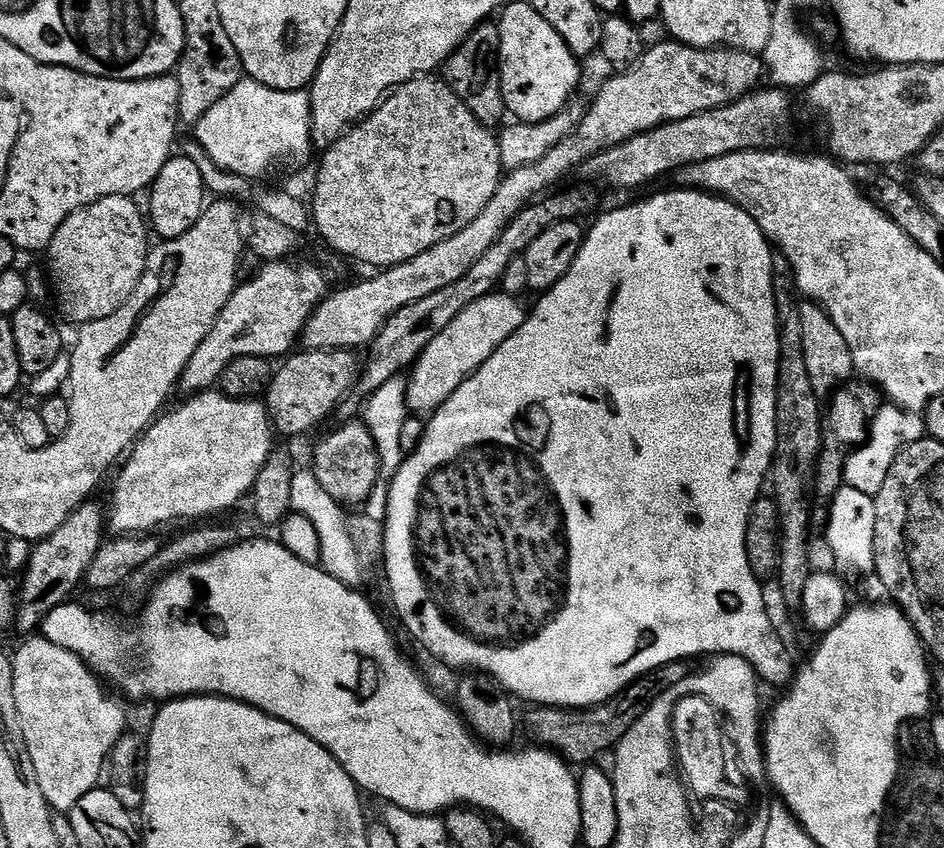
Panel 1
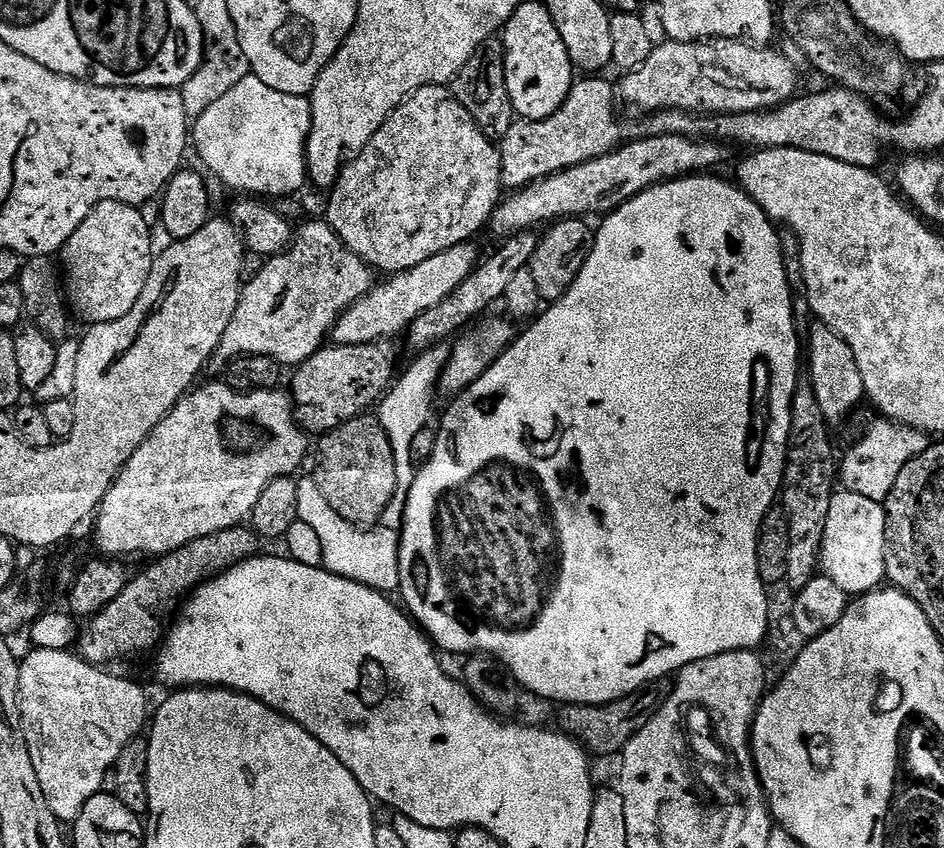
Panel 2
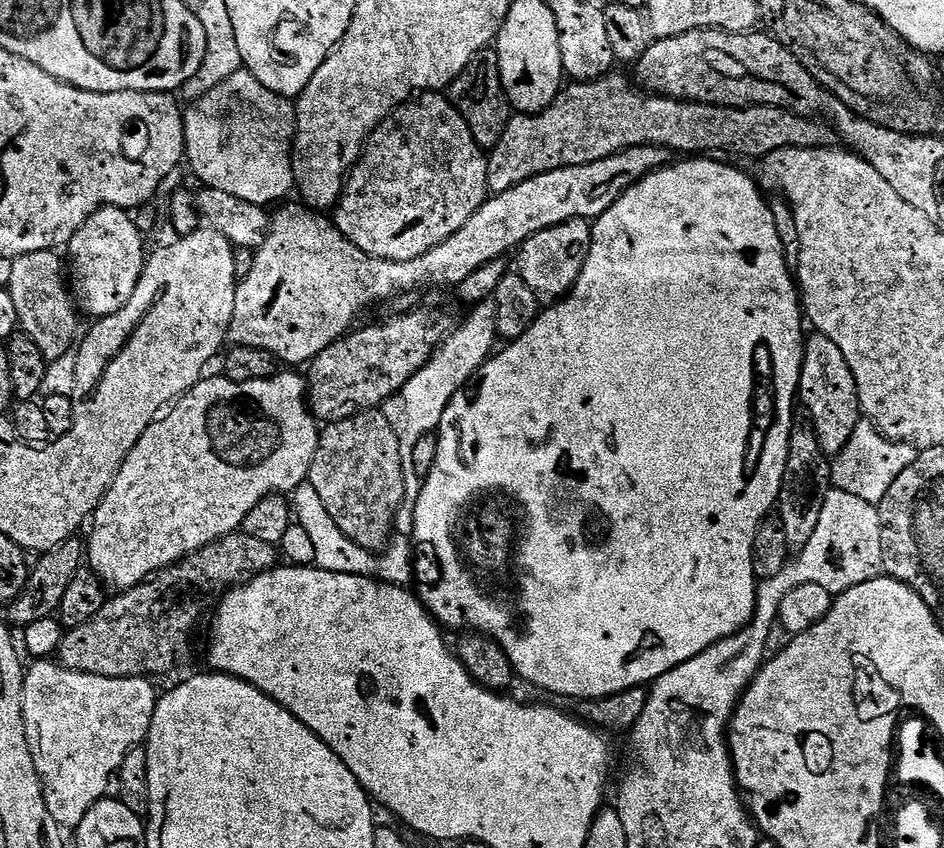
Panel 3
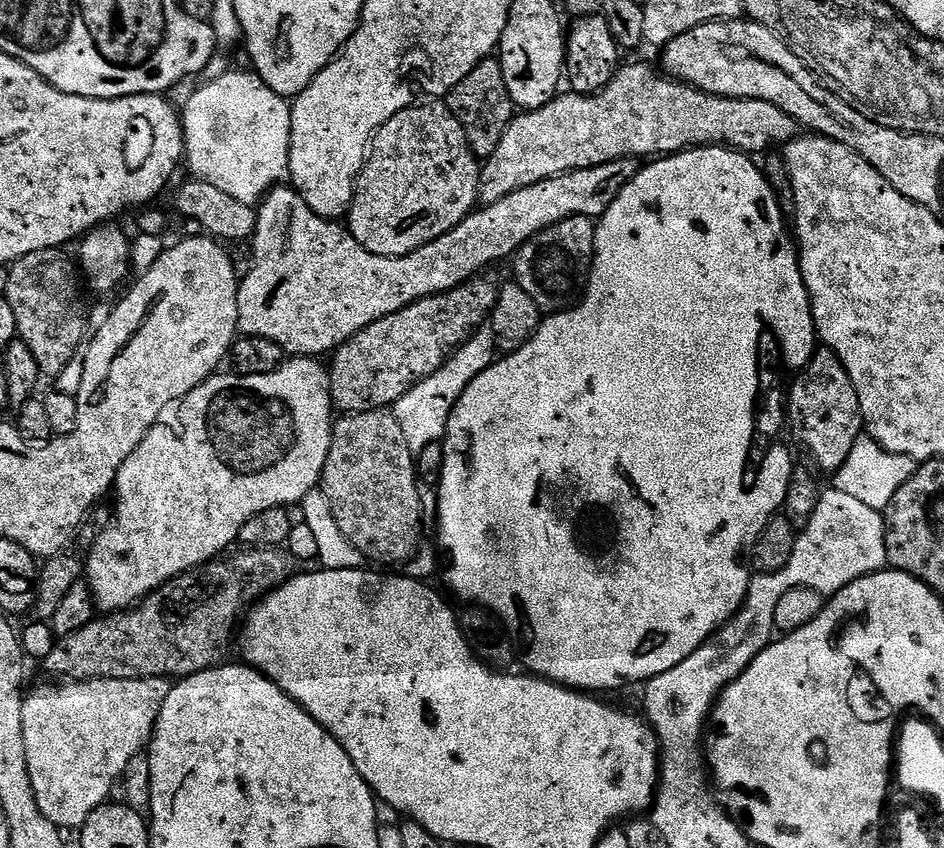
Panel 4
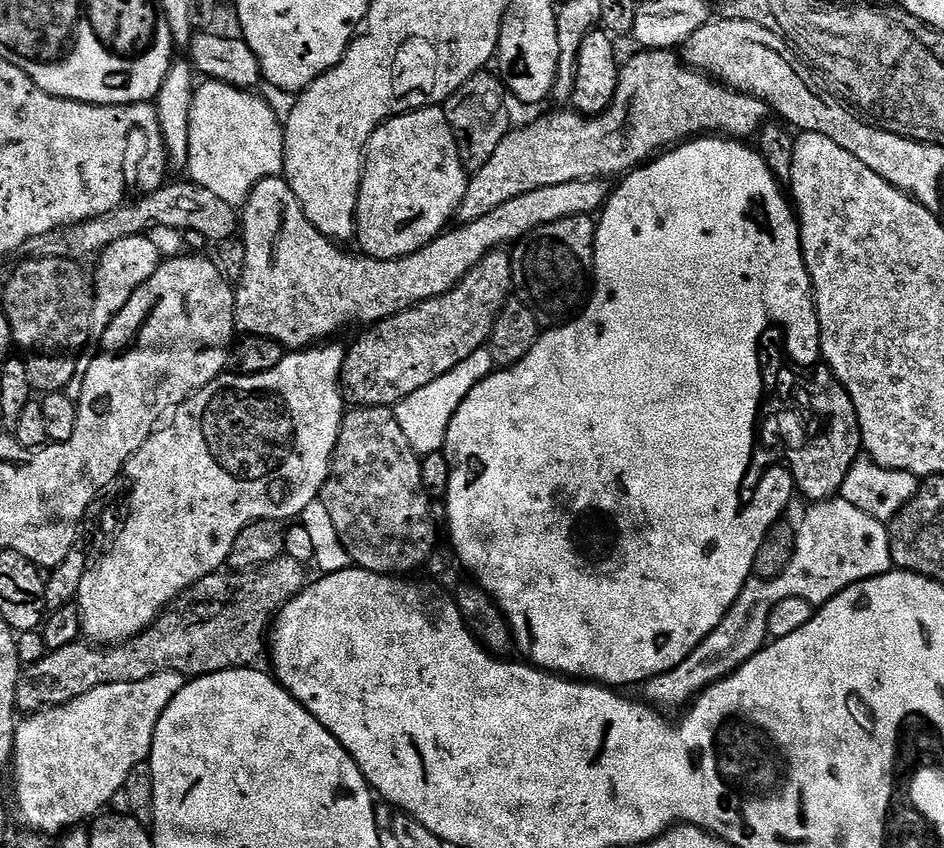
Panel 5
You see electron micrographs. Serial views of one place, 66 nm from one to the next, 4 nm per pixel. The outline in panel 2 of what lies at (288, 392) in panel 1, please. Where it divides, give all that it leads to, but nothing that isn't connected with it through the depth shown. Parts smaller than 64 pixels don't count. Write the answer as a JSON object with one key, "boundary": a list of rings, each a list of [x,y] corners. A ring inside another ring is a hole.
{"boundary":[[[378,340],[373,344],[332,344],[315,352],[310,359],[302,362],[295,369],[290,387],[290,399],[294,405],[296,419],[305,433],[323,434],[333,432],[339,424],[345,424],[355,416],[361,415],[368,407],[375,405],[384,393],[392,387],[397,375],[396,352],[389,341]]]}

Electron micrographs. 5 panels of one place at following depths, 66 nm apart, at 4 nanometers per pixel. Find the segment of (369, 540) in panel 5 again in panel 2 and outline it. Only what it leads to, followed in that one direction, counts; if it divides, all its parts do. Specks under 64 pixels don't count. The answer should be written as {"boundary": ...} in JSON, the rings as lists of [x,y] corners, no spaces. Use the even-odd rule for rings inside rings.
{"boundary":[[[368,414],[355,416],[354,419],[339,424],[333,432],[325,432],[319,437],[320,445],[315,445],[316,469],[310,472],[311,483],[322,490],[326,503],[333,507],[335,515],[346,522],[359,526],[372,526],[381,518],[384,507],[392,500],[396,492],[396,459],[391,448],[388,447],[388,440],[384,437],[384,431],[380,429],[379,419],[368,417]]]}

